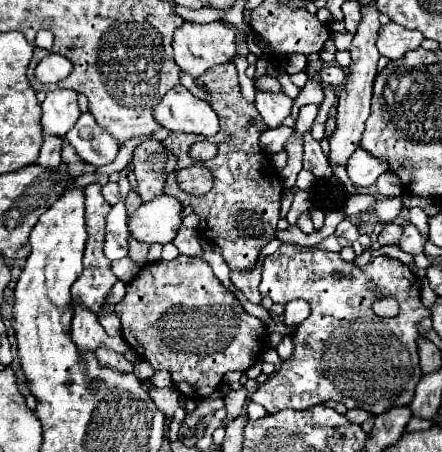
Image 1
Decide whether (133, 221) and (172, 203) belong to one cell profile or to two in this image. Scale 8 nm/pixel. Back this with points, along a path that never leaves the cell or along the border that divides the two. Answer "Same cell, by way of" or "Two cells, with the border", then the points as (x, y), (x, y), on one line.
Same cell, by way of (153, 218)

